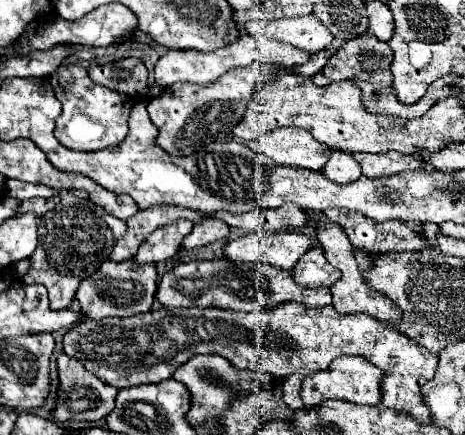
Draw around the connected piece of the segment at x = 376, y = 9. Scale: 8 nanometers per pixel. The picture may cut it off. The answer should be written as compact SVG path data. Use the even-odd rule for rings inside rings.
M370 1L365 3L365 8L370 19L368 31L380 41L388 41L394 31L394 19L388 5L380 1Z

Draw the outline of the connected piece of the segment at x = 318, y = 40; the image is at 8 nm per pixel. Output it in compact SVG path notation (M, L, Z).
M298 17L298 19L276 19L276 21L250 21L246 23L246 31L252 35L266 35L282 43L290 43L308 53L318 53L332 43L330 31L314 17Z

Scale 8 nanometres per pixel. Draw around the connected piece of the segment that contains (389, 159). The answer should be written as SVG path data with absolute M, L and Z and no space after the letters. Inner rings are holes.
M396 151L390 153L382 153L382 155L368 155L368 153L356 153L354 159L360 163L362 173L370 177L378 177L378 175L394 175L394 173L402 173L408 169L428 169L424 161L416 159L414 155L400 155Z

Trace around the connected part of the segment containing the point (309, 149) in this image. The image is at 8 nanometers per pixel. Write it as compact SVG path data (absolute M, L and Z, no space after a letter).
M278 127L276 131L250 141L248 147L268 155L278 165L294 165L314 171L320 171L330 155L330 147L312 139L308 131L296 127Z

